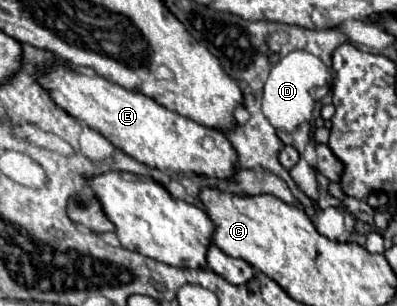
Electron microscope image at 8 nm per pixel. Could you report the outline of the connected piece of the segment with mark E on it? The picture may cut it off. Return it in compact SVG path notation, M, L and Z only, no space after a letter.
M51 67L39 77L39 83L51 93L51 99L89 125L117 149L153 169L171 169L177 175L205 175L213 179L231 179L237 173L237 151L217 129L205 127L179 113L165 109L151 97L119 87L105 77L87 77L65 67Z

